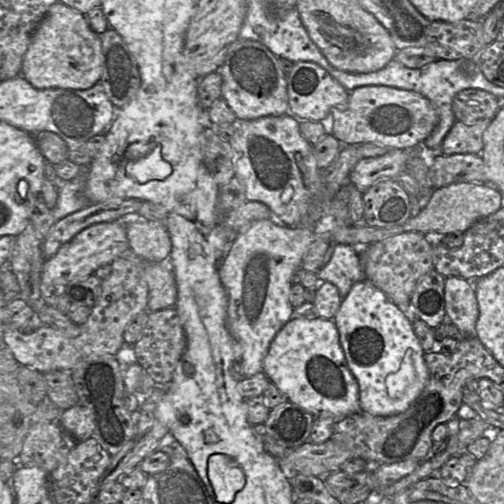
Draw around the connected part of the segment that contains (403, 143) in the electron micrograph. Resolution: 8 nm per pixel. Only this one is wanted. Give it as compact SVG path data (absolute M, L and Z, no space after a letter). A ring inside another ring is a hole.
M362 86L349 93L348 103L331 110L332 133L343 144L380 144L388 149L413 150L438 124L434 105L422 95L389 86Z

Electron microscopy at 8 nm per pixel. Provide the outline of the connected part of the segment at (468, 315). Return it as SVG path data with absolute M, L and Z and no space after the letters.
M447 277L444 287L446 320L456 325L466 337L475 337L479 307L472 281Z

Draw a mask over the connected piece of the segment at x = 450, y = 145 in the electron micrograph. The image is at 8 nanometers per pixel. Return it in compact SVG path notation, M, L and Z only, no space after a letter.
M492 120L466 125L456 121L440 146L442 155L476 154L481 155L483 135Z

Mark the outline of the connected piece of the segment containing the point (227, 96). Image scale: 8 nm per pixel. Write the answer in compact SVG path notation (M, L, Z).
M237 39L230 46L223 65L216 71L222 77L221 97L237 119L251 120L289 113L287 74L283 71L278 57L264 44Z

